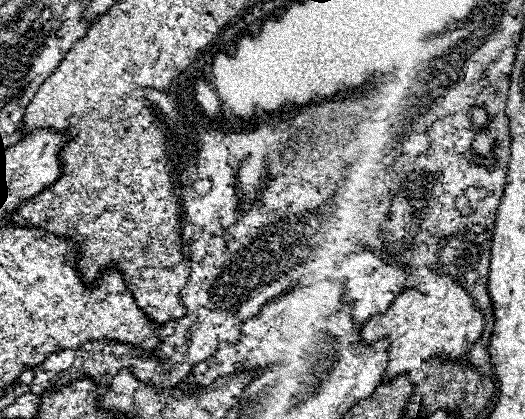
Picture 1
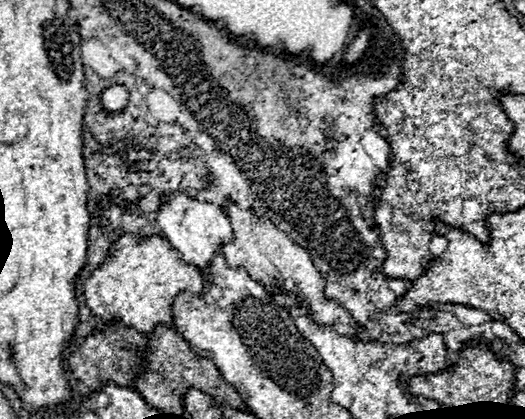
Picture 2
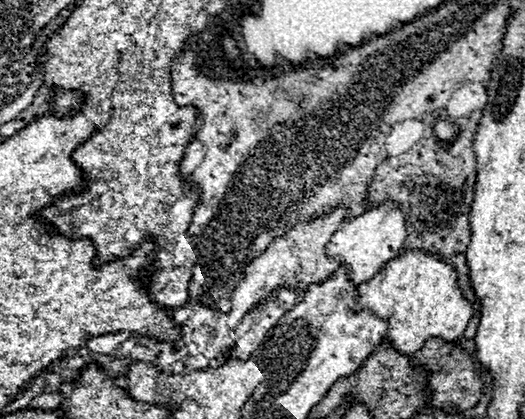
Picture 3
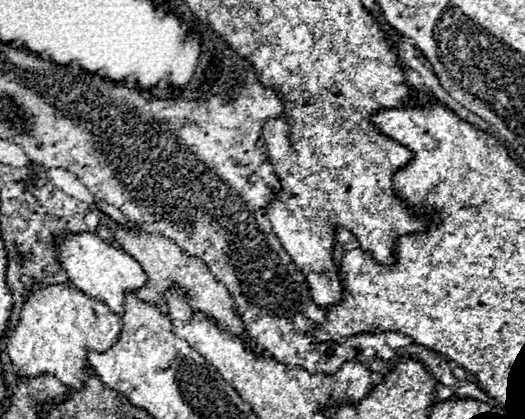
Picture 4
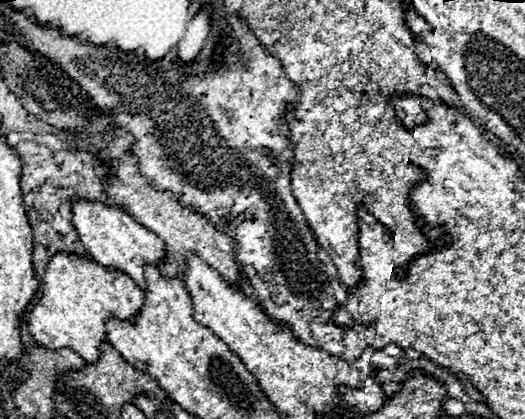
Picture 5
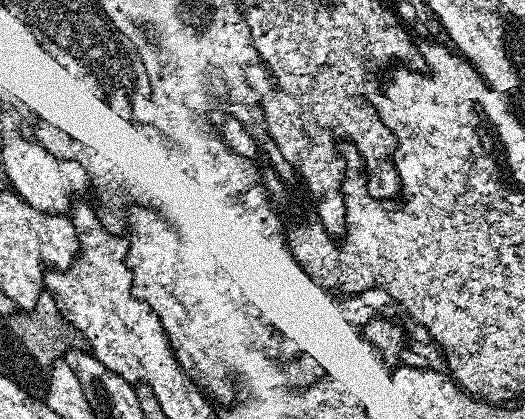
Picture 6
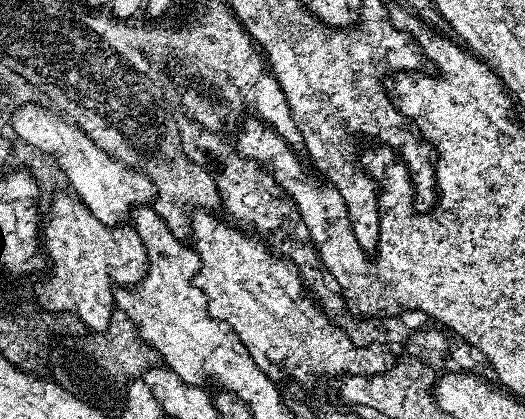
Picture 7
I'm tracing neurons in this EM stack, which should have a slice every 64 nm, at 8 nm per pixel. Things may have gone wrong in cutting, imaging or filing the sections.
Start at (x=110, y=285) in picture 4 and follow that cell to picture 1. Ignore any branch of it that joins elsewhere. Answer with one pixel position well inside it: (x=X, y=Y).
(x=371, y=283)

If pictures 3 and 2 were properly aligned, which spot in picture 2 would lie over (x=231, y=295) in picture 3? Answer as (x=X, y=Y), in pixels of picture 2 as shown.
(x=320, y=276)

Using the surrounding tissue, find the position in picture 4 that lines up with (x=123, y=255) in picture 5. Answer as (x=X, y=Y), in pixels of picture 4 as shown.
(x=94, y=271)

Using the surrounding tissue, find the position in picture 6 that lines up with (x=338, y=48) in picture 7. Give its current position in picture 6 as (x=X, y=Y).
(x=319, y=28)

